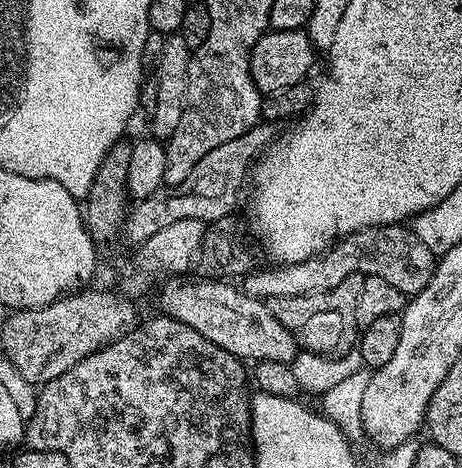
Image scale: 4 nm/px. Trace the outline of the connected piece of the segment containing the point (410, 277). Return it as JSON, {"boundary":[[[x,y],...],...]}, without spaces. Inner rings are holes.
{"boundary":[[[370,225],[368,229],[362,229],[356,233],[350,233],[348,237],[340,237],[326,253],[320,253],[318,257],[310,257],[301,263],[292,265],[275,265],[267,267],[271,269],[263,270],[262,267],[252,271],[242,278],[241,288],[250,297],[260,299],[270,299],[273,297],[284,297],[285,295],[317,295],[318,293],[328,293],[337,287],[337,283],[345,283],[349,275],[361,273],[377,279],[385,279],[385,283],[393,283],[397,291],[408,295],[419,293],[431,282],[431,275],[435,272],[437,255],[410,228],[398,225]]]}

